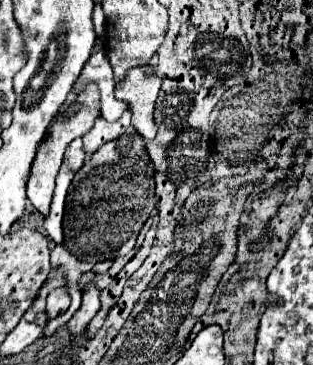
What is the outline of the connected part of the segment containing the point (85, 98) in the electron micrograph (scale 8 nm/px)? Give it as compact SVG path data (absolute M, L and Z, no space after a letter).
M90 85L86 91L78 93L76 95L76 101L82 105L80 111L76 111L76 115L68 117L66 121L62 119L56 119L46 135L46 139L42 141L38 153L36 153L36 159L32 163L32 173L30 173L30 179L28 179L26 186L27 198L32 205L40 211L44 216L49 213L50 204L52 201L55 185L56 175L58 175L58 169L60 169L60 163L62 163L62 155L64 155L64 149L66 145L76 139L76 137L82 137L94 123L96 115L100 113L100 101L98 101L98 89L94 85Z

